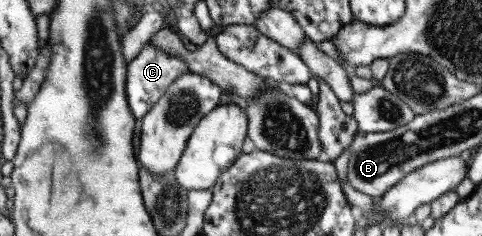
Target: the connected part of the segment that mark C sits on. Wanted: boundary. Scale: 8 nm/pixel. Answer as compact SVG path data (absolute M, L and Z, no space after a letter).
M150 42L145 45L141 54L129 64L127 74L127 95L131 111L136 119L143 120L151 108L166 94L167 88L173 85L179 76L187 72L194 72L194 70L190 69L189 64L183 62L181 58L171 56L160 47L154 47Z

